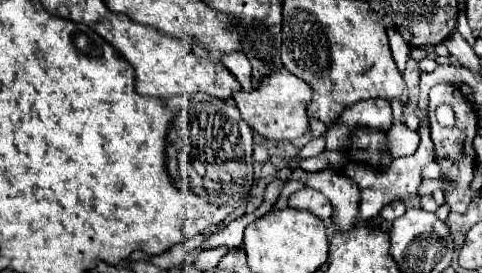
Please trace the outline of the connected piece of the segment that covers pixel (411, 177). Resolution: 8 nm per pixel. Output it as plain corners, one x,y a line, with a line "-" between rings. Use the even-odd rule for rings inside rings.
421,127
419,135
421,135
421,143
419,143
415,154
395,159
387,171
377,173
377,171
371,171
369,167
363,167
363,165
351,165
349,167
351,177
361,185
361,219
363,221
379,215
379,211
393,201
407,201
411,197
417,197
417,189
419,189
419,183
423,179
422,169
435,159
433,141
429,137
429,127

